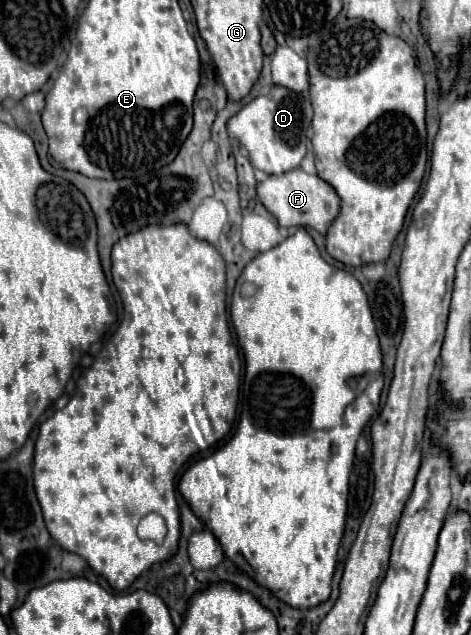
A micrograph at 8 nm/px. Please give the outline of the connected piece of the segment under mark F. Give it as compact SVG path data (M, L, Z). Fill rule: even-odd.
M301 168L293 172L285 172L281 176L269 176L265 182L257 184L257 196L263 206L277 218L277 222L285 228L289 226L303 226L313 228L319 234L327 234L333 220L339 216L341 198L337 196L335 188L321 180L319 176L307 174Z

